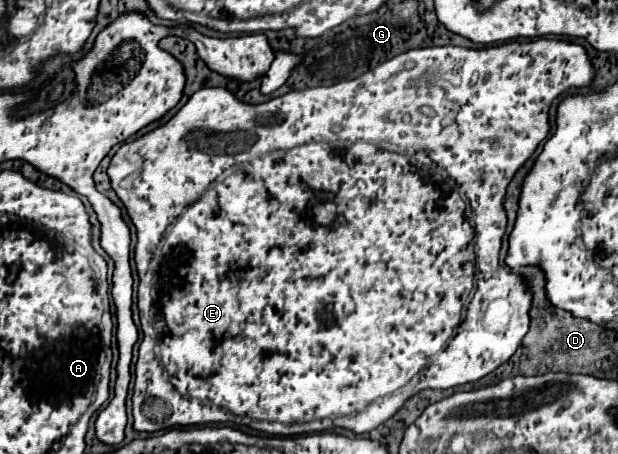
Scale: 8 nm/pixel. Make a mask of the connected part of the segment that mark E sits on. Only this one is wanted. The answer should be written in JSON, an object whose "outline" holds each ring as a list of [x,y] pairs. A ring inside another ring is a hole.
{"outline":[[[534,39],[534,41],[526,41],[526,43],[512,41],[512,43],[502,43],[502,45],[490,46],[484,49],[469,49],[466,47],[454,47],[454,45],[426,47],[426,49],[412,49],[412,51],[400,53],[394,59],[378,65],[376,69],[370,69],[368,73],[364,73],[364,75],[356,77],[356,79],[340,81],[340,83],[330,85],[330,87],[314,87],[314,89],[290,91],[290,93],[286,93],[282,97],[274,97],[274,99],[270,99],[266,103],[260,103],[260,105],[242,103],[226,89],[218,89],[218,87],[216,89],[200,89],[186,101],[186,105],[168,123],[156,127],[154,131],[144,133],[142,137],[134,139],[134,141],[126,141],[116,151],[116,155],[112,157],[110,167],[108,167],[108,175],[110,175],[110,181],[112,181],[112,189],[118,193],[118,197],[126,205],[128,215],[130,215],[134,227],[136,227],[136,233],[138,233],[138,247],[136,247],[138,255],[134,251],[134,261],[136,261],[140,280],[137,305],[140,311],[141,330],[144,336],[138,349],[136,385],[134,385],[134,395],[132,395],[134,429],[152,433],[152,431],[160,431],[160,429],[178,427],[178,425],[236,423],[236,425],[248,425],[252,429],[274,433],[274,435],[318,433],[318,431],[324,431],[324,429],[330,429],[330,427],[348,427],[348,429],[352,429],[356,433],[366,433],[376,429],[382,421],[386,421],[386,419],[395,415],[416,391],[422,391],[422,389],[450,389],[450,387],[456,387],[456,385],[464,385],[468,381],[478,381],[484,375],[488,375],[494,369],[498,369],[502,363],[506,363],[514,355],[514,351],[518,349],[518,345],[524,339],[524,335],[528,333],[528,327],[530,327],[528,311],[532,307],[532,291],[526,287],[526,281],[524,281],[524,277],[520,273],[506,271],[504,267],[500,267],[500,245],[502,245],[502,233],[506,231],[506,211],[502,207],[502,199],[504,199],[506,187],[512,181],[514,173],[530,159],[530,155],[536,151],[540,141],[548,137],[548,133],[550,133],[548,111],[550,111],[554,99],[560,97],[562,93],[566,93],[568,89],[578,89],[578,87],[592,85],[594,77],[596,77],[596,69],[592,65],[586,49],[582,45],[578,45],[578,43],[568,43],[568,41],[560,41],[560,39]],[[278,117],[282,119],[280,123],[276,123],[276,121],[274,123],[264,123],[264,119],[278,119]],[[232,165],[238,165],[238,171],[228,175],[228,177],[222,177],[222,173]],[[472,287],[476,287],[476,291],[474,291],[472,301],[466,305],[466,317],[462,319],[462,307],[468,301]]]}

